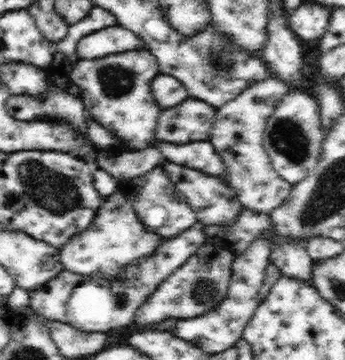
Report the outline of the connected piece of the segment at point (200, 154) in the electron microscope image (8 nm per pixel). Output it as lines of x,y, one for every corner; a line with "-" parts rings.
157,140
155,144
164,160
198,169
208,175
220,177
224,175
224,163
210,141
192,141
186,144
174,144

